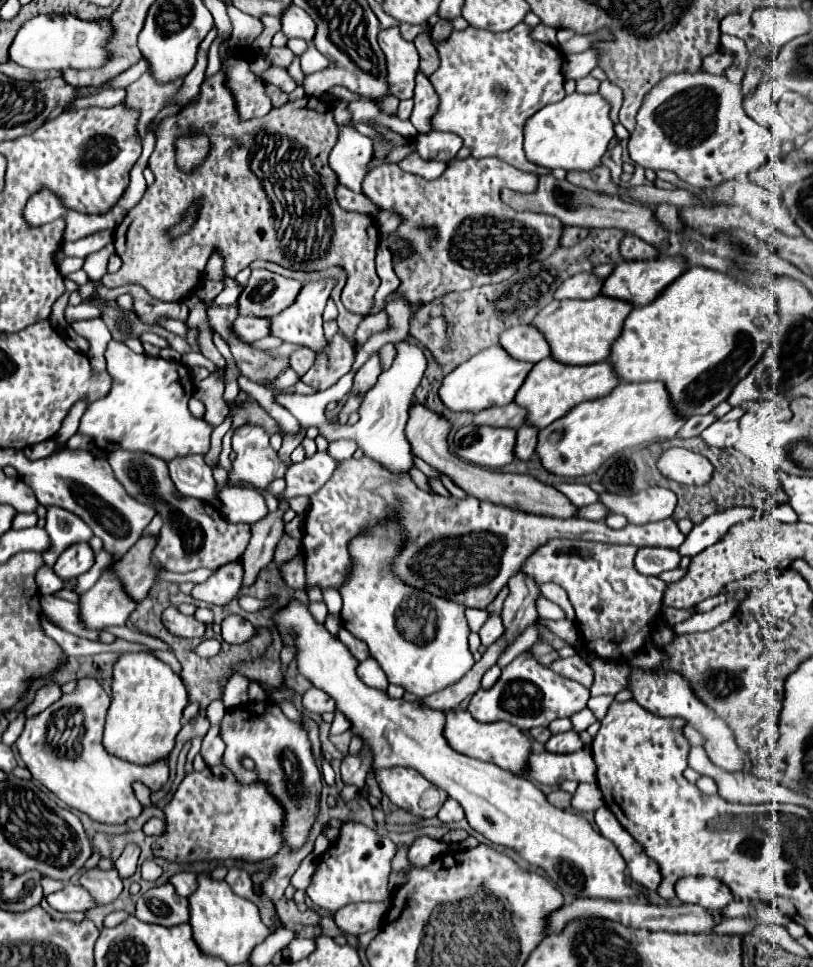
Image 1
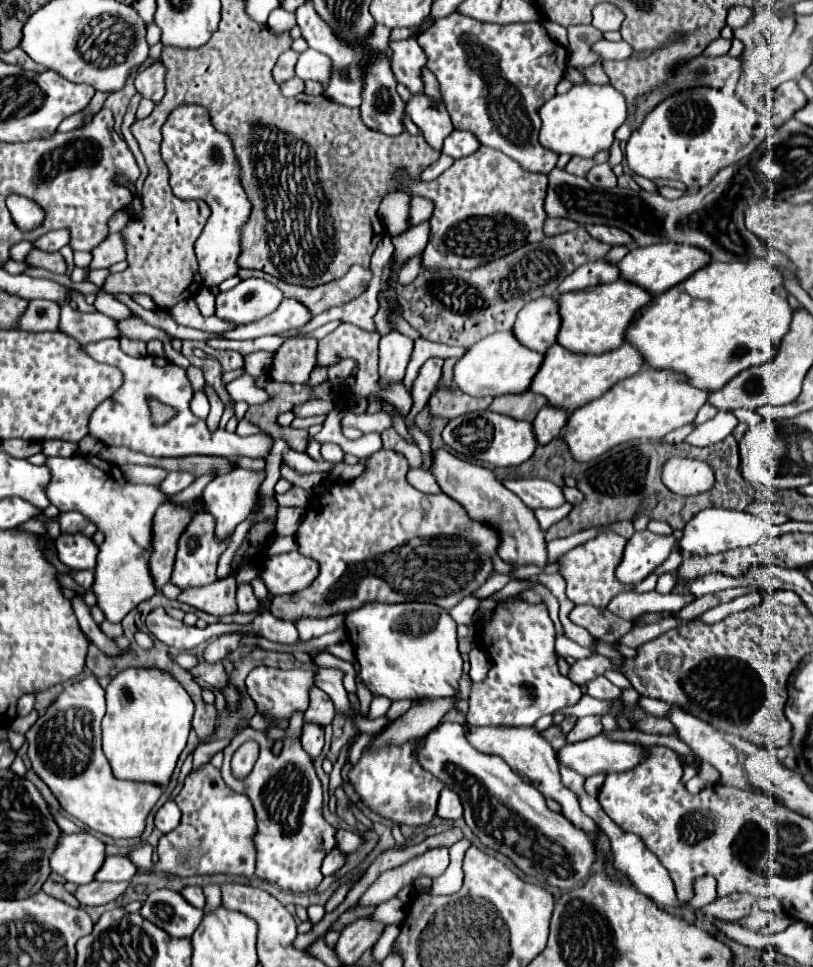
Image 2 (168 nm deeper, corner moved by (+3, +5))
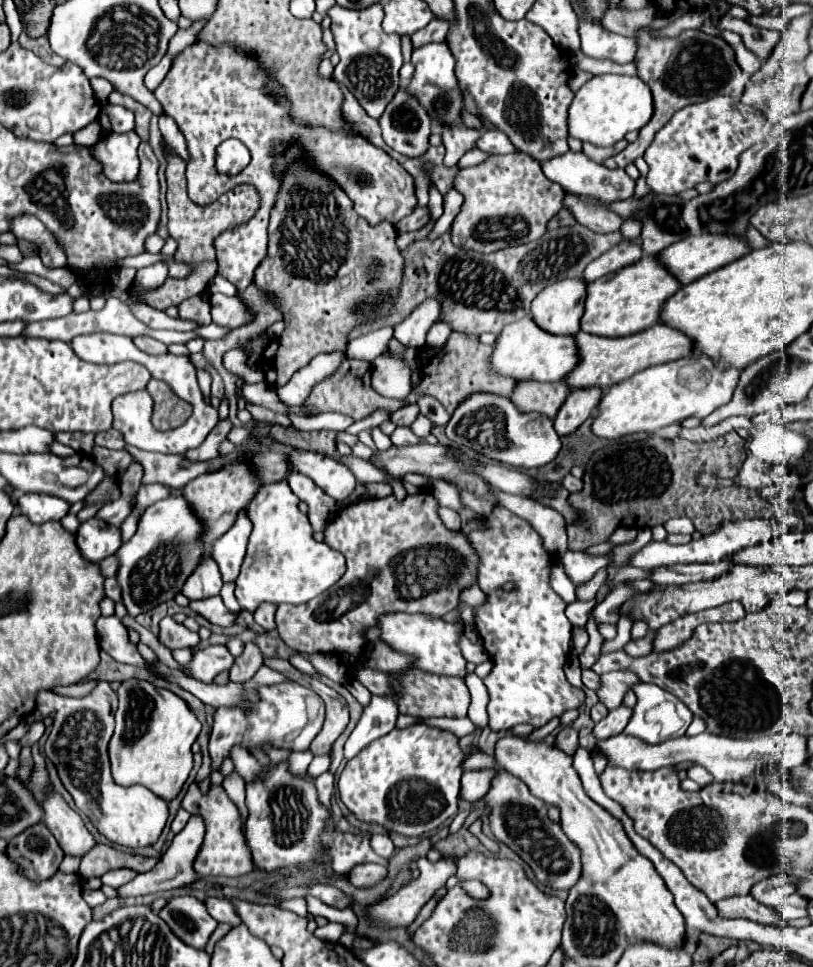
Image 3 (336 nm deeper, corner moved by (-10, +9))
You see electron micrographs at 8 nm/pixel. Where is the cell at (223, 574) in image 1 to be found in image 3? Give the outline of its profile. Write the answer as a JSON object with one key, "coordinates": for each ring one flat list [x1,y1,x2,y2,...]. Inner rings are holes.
{"coordinates":[[214,596,214,598,202,598,198,602,190,602,190,608,202,616,206,616,212,624,218,626,232,626,238,618,236,612,230,612,224,602,222,596]]}

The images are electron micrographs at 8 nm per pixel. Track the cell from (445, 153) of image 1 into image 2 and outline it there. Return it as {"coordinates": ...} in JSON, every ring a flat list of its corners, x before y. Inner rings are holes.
{"coordinates":[[453,130,453,134,449,134,449,138,445,138,445,150,441,150,441,152,449,154,453,158,465,158,465,156,477,152,479,146,481,144,473,134]]}

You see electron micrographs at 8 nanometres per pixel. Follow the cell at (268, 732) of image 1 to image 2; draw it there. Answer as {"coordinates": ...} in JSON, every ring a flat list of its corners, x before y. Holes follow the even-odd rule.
{"coordinates":[[245,728,223,750,225,760,221,774,233,792,245,794,253,804,255,820,257,820,257,832,253,836,253,844,257,850,255,874,283,890,309,892,315,890,323,880,319,868,323,858,329,854,329,850,337,848,337,840,335,840,337,828,333,828,321,814,321,802,323,802,321,782,315,774,311,758,301,748,301,742,283,738,283,752,279,756,273,756,271,746,273,740,269,740,265,732],[247,740,255,740,261,750,251,774,245,776,243,780,237,780,231,772,231,758,235,750]]}

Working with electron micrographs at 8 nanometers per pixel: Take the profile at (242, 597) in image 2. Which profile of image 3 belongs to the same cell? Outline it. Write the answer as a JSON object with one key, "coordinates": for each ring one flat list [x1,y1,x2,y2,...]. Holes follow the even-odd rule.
{"coordinates":[[264,602,262,606,256,608,254,620,256,620,264,630,272,630,272,628,276,628,276,624,274,624,274,614,276,614,276,606,270,606,270,602]]}

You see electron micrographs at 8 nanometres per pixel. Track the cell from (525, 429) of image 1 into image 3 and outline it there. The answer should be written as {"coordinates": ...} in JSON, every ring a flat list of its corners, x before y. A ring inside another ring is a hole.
{"coordinates":[[598,388,572,390,554,418,556,432,560,436,572,434,590,416,592,408,596,408,596,404,600,402,600,396,602,396,602,390]]}

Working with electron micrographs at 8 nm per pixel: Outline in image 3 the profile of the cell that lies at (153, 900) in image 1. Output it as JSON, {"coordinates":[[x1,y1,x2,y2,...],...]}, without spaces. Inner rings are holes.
{"coordinates":[[188,894,168,900,160,910,160,918,178,938,182,938,182,942,194,948,204,948,210,934,218,926,218,922,214,922,214,918,206,912,204,902]]}

